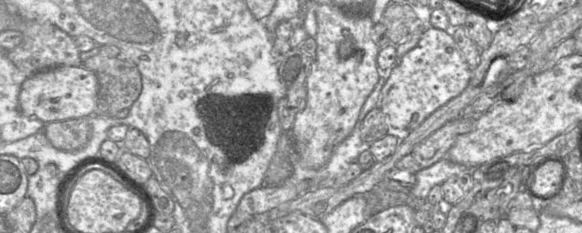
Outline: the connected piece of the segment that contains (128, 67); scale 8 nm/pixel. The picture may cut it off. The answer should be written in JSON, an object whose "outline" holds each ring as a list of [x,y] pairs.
{"outline":[[[102,45],[98,54],[81,64],[94,72],[98,79],[98,100],[94,115],[115,117],[123,109],[129,109],[142,91],[141,74],[137,65],[117,46]]]}

